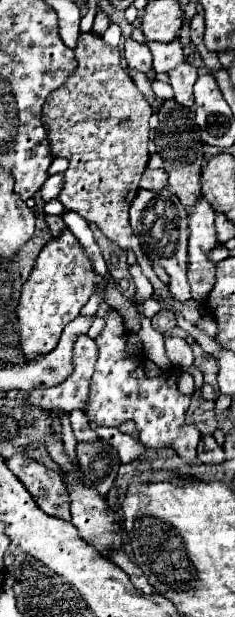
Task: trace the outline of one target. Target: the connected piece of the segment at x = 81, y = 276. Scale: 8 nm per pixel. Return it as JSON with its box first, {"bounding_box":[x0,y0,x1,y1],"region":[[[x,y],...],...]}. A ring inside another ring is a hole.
{"bounding_box":[16,229,98,359],"region":[[[64,229],[58,237],[50,239],[40,251],[28,281],[22,285],[22,295],[16,309],[24,355],[28,359],[36,359],[38,355],[52,351],[64,327],[74,317],[78,317],[80,309],[86,305],[96,287],[98,281],[94,273],[94,263],[86,249],[78,243],[76,235],[70,229]]]}

